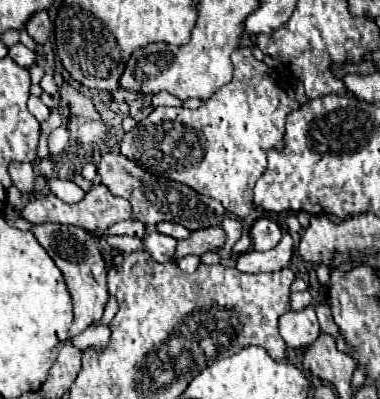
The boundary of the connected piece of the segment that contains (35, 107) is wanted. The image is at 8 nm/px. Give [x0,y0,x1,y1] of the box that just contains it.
[27,96,49,122]

